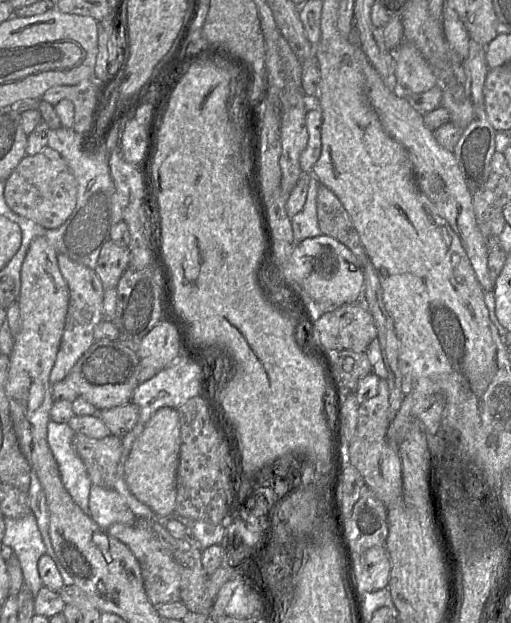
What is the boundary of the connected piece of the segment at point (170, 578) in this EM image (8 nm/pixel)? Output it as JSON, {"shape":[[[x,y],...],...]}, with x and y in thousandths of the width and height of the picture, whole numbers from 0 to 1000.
{"shape":[[[225,839],[209,848],[209,854],[249,875],[270,899],[286,953],[301,974],[325,968],[354,965],[354,923],[348,907],[321,876],[311,870],[295,848],[264,844],[262,841]]]}

